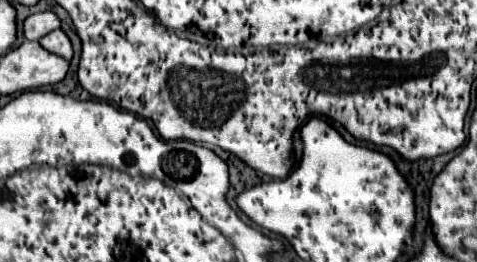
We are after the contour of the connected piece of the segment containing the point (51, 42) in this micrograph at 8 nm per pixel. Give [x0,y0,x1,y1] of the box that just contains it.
[39,28,73,60]

